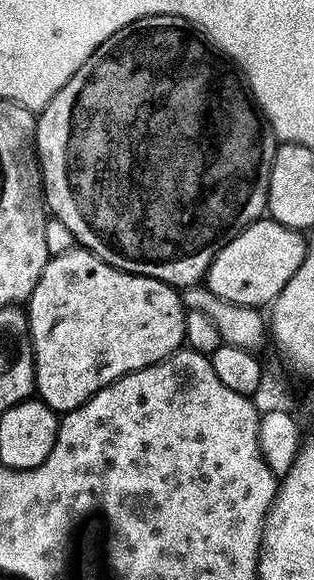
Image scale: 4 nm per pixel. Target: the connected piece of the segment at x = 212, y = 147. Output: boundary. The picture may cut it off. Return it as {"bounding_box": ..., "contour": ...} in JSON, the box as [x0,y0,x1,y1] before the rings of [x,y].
{"bounding_box":[35,16,271,286],"contour":[[[144,16],[142,20],[136,20],[123,30],[111,34],[111,38],[107,38],[107,42],[98,46],[91,58],[79,66],[76,74],[58,90],[48,106],[41,109],[36,122],[35,151],[39,157],[43,200],[45,196],[44,203],[48,211],[67,226],[80,247],[98,256],[112,268],[162,280],[170,286],[193,284],[200,276],[202,279],[208,273],[219,245],[232,240],[242,228],[248,228],[266,211],[271,167],[270,157],[265,157],[266,125],[250,93],[243,87],[242,77],[235,71],[234,65],[218,55],[196,31],[176,19],[168,16]]]}

